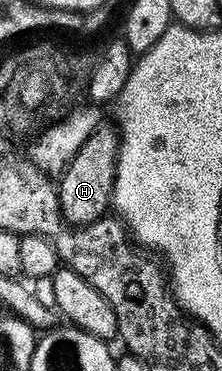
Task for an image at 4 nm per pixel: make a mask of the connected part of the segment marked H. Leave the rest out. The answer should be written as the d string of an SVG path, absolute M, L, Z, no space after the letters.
M108 126L93 129L88 139L80 145L72 161L64 167L58 178L60 215L69 227L89 226L109 213L112 205L112 189L116 183L116 155L120 138L115 129Z

